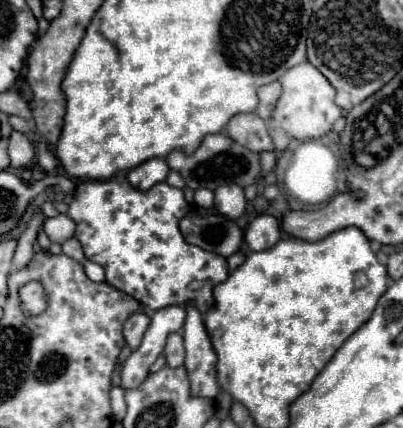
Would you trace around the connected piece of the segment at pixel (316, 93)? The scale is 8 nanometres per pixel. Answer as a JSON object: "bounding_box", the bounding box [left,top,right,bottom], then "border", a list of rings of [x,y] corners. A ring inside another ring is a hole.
{"bounding_box":[267,61,341,139],"border":[[[309,61],[291,67],[279,81],[285,81],[285,85],[273,109],[273,117],[267,121],[269,129],[283,129],[291,139],[317,139],[329,133],[333,123],[341,117],[341,109],[333,101],[333,85]]]}

